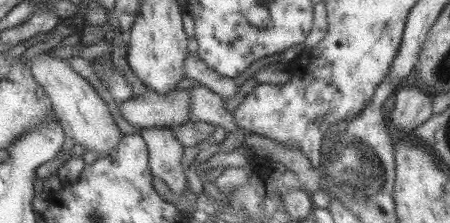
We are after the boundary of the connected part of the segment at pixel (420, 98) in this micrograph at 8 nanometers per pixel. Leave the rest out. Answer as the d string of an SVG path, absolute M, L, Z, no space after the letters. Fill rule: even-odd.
M415 84L396 89L395 95L390 124L392 123L401 136L410 136L410 132L433 116L432 94Z

